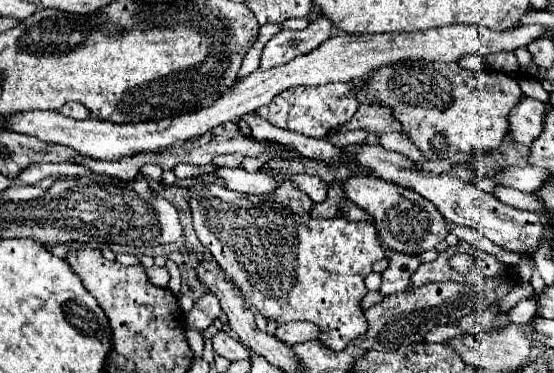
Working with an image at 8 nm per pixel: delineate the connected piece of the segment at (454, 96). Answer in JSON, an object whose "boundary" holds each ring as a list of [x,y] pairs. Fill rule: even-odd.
{"boundary":[[[399,62],[377,70],[367,80],[367,88],[357,94],[359,102],[381,102],[393,108],[395,118],[403,124],[409,138],[423,150],[427,160],[449,158],[455,152],[495,152],[509,132],[507,116],[523,100],[517,80],[505,72],[469,72],[455,62]]]}

